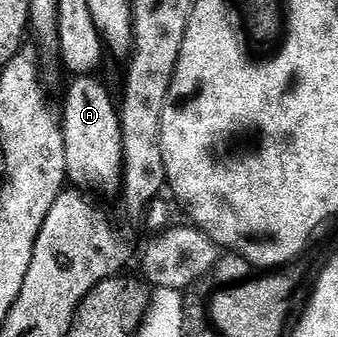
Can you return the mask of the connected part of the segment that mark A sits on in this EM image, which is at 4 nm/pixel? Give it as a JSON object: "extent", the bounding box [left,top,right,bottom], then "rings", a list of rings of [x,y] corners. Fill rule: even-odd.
{"extent":[62,75,124,190],"rings":[[[95,75],[77,76],[71,82],[64,108],[62,104],[67,183],[81,190],[119,189],[124,174],[124,135],[117,101],[112,100],[103,81]]]}

